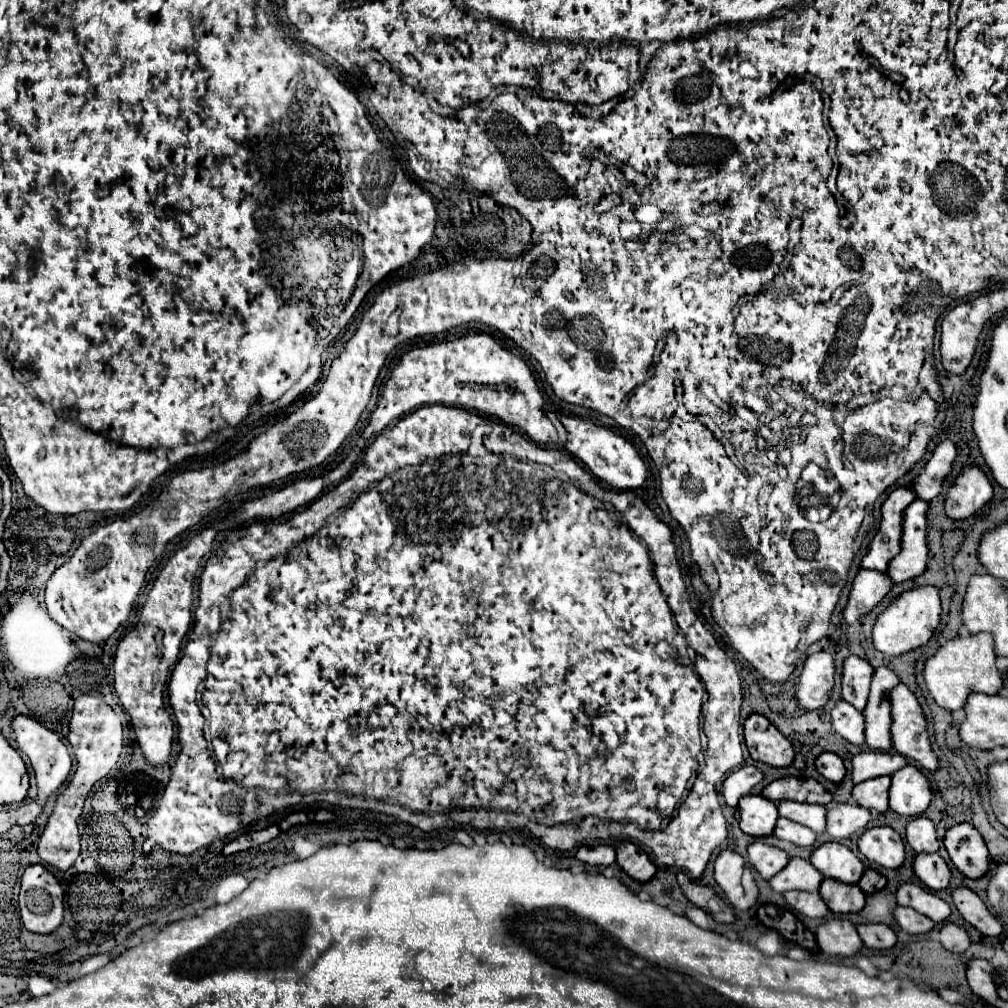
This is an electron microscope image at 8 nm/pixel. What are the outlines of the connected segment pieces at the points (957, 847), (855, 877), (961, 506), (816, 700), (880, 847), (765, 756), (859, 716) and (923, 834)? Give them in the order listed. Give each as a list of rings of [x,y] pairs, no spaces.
[[[961,823],[951,827],[945,835],[945,847],[951,861],[965,877],[979,879],[989,871],[989,851],[973,825]]]
[[[823,843],[813,851],[811,863],[825,877],[839,879],[843,883],[857,883],[865,871],[861,859],[841,843]]]
[[[965,467],[949,489],[945,499],[945,511],[951,519],[973,517],[993,497],[993,485],[979,467]]]
[[[821,651],[807,657],[797,683],[795,699],[803,709],[821,709],[835,687],[835,659],[831,653]]]
[[[891,827],[867,829],[859,839],[859,851],[885,869],[899,869],[905,863],[905,845]]]
[[[759,713],[749,715],[745,721],[745,743],[755,761],[773,767],[787,767],[795,759],[791,741],[785,739],[779,729]]]
[[[839,701],[833,707],[831,719],[833,719],[833,731],[839,733],[841,737],[845,737],[849,743],[853,743],[853,745],[865,743],[863,713],[857,711],[855,707],[851,707],[847,701]]]
[[[915,817],[907,825],[907,841],[917,853],[935,853],[939,849],[935,825],[927,817]]]

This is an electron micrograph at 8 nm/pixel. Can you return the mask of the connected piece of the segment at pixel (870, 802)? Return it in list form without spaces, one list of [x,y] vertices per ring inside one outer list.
[[[891,777],[863,781],[863,783],[855,785],[853,797],[859,805],[863,805],[867,809],[877,809],[879,813],[885,813],[885,811],[889,811],[889,803],[887,803],[889,785],[891,785]]]

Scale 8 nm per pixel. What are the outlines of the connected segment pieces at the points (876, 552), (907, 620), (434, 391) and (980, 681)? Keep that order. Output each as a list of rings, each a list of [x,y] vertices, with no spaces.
[[[909,487],[895,489],[883,503],[883,521],[879,533],[871,541],[869,553],[863,557],[863,569],[887,571],[891,559],[899,555],[901,531],[903,531],[903,511],[917,499],[915,491]]]
[[[925,585],[905,591],[879,615],[873,627],[873,645],[885,655],[909,653],[929,643],[929,639],[933,637],[939,625],[939,617],[941,617],[941,601],[939,601],[939,591],[935,587]]]
[[[470,332],[452,341],[434,342],[407,351],[391,371],[363,437],[369,441],[401,415],[435,403],[473,409],[481,415],[499,419],[505,425],[521,429],[541,445],[559,443],[557,429],[547,415],[545,401],[529,367],[521,357],[503,349],[487,333]]]
[[[989,633],[959,635],[947,641],[939,651],[925,661],[925,683],[937,705],[949,711],[963,709],[967,695],[971,693],[999,693],[1003,687],[1003,675],[995,665],[995,645]]]

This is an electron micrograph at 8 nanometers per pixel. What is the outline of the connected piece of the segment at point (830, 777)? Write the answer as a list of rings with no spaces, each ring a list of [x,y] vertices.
[[[821,753],[815,759],[815,767],[827,781],[831,781],[835,785],[839,785],[845,779],[845,773],[847,773],[841,757],[835,755],[835,753]]]

